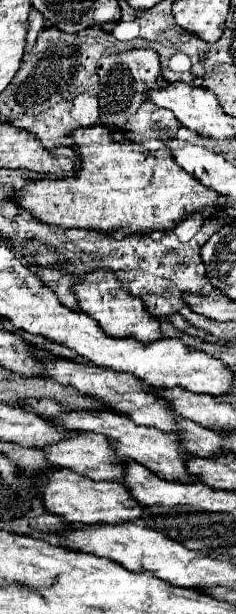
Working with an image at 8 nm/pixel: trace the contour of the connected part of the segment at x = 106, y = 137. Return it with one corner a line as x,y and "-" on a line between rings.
102,124
90,126
90,128
78,128
72,132
72,138
78,146
78,154
82,156
82,168
74,178
66,180
36,180
30,186
22,188
20,196
16,196
16,202
20,208
32,212
34,218
62,226
62,228
90,228
98,232
112,232
112,230
130,230
130,234
148,234
154,230
168,232
172,230
180,220
202,214
206,210
220,212
220,196
202,186
196,178
192,178
188,172
184,172
176,160
172,158
170,150
158,150
158,152
144,152
142,144
138,142
116,142
116,132
104,128

